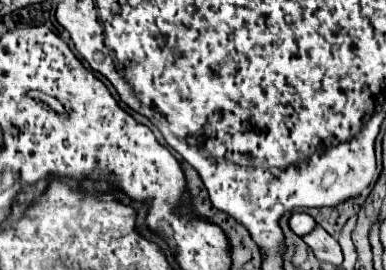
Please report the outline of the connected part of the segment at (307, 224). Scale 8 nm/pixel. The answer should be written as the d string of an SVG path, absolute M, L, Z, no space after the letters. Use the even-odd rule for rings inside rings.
M297 212L297 214L291 214L289 216L289 228L297 234L297 236L305 236L309 230L313 230L317 224L315 220L305 214L305 212Z

